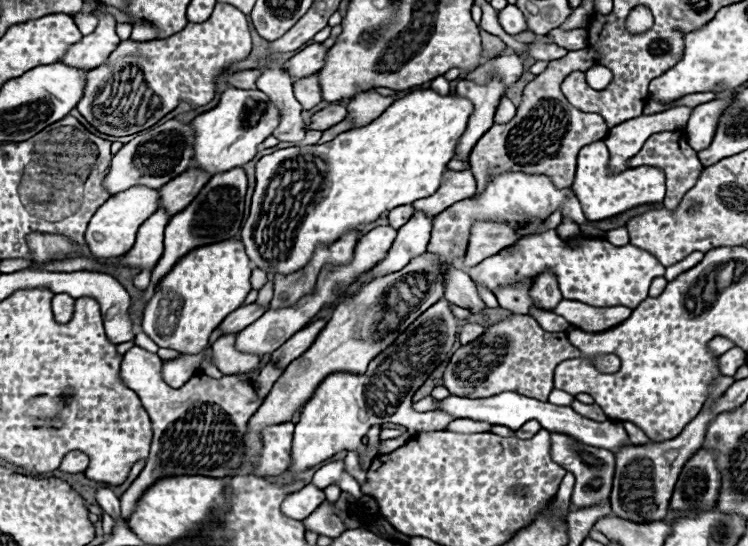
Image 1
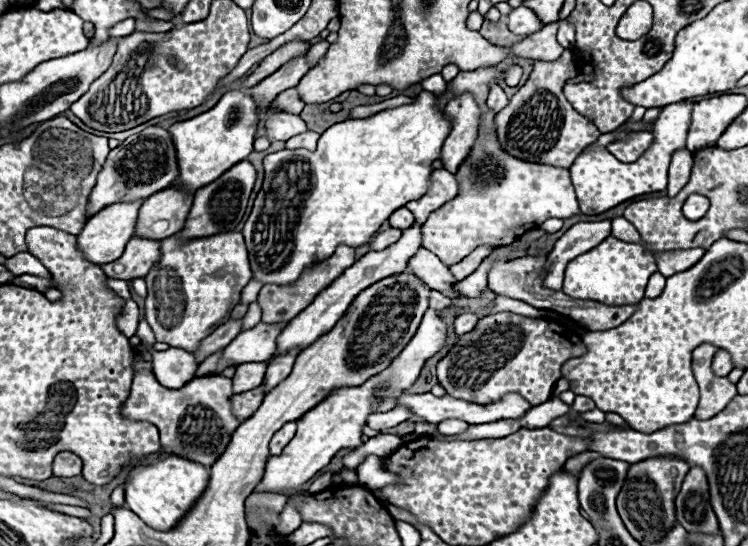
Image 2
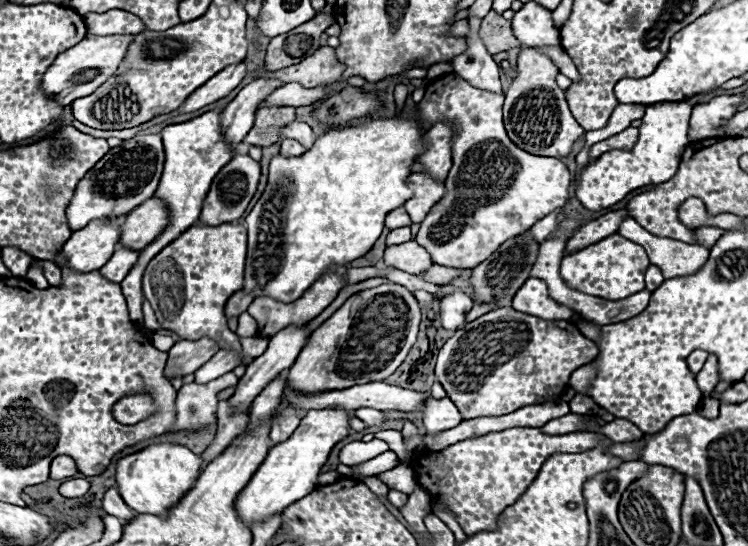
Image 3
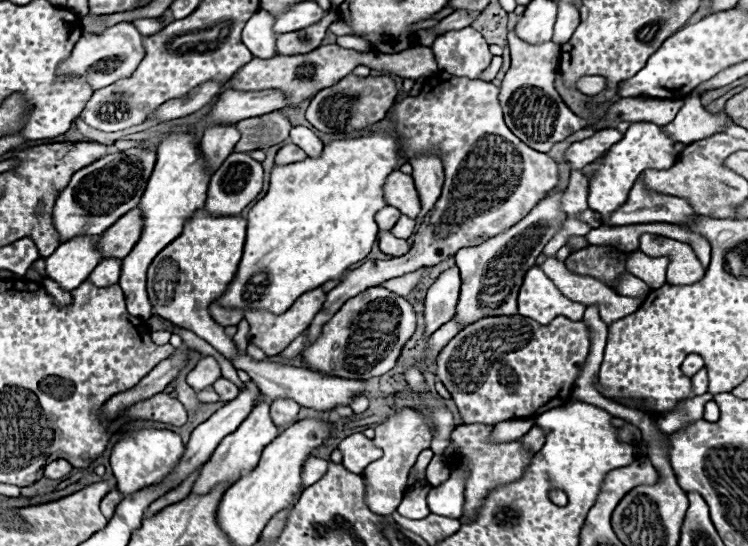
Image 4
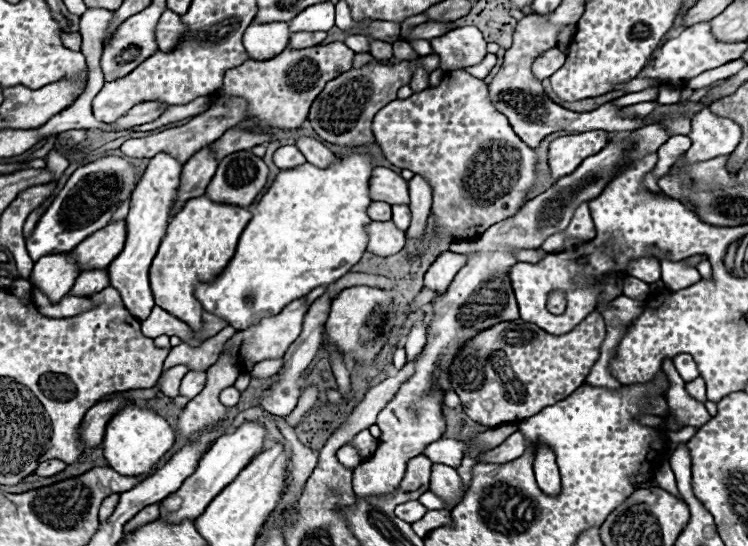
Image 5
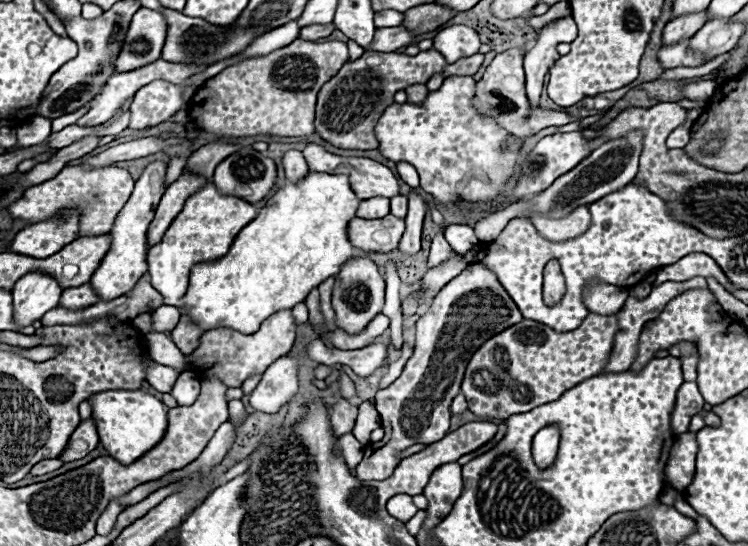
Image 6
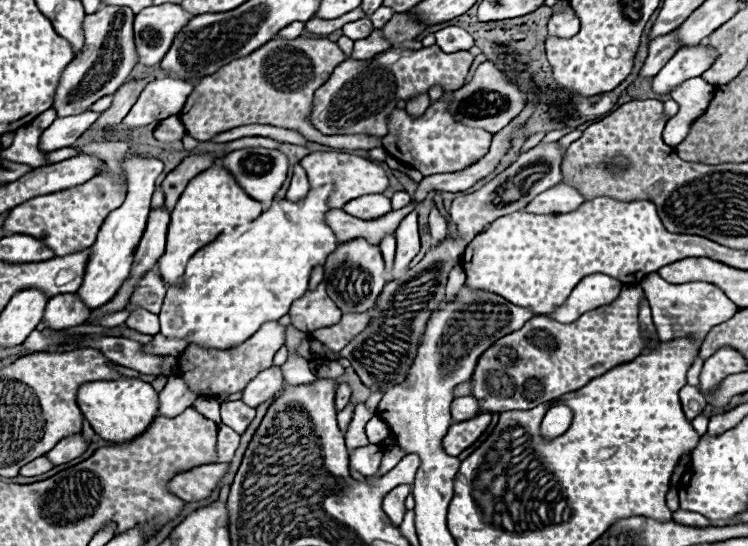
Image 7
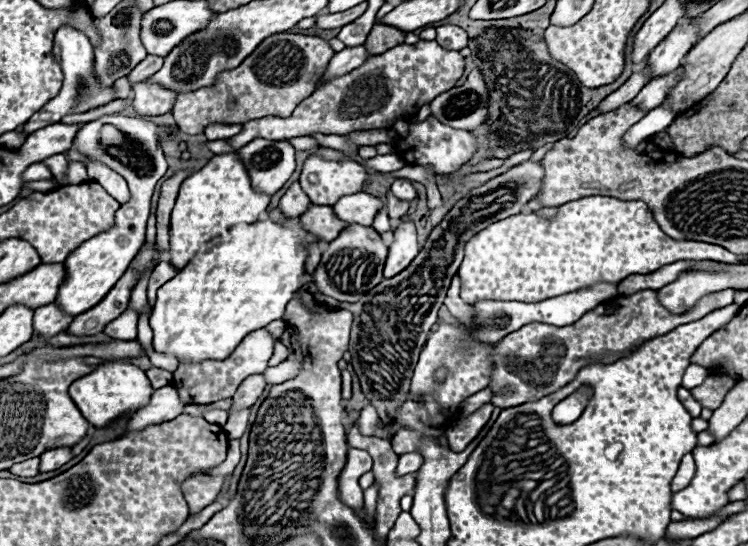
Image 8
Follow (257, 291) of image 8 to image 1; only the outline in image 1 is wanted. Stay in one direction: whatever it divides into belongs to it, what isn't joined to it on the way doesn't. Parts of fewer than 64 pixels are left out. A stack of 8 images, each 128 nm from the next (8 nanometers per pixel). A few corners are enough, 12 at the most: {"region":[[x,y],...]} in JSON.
{"region":[[416,90],[260,158],[246,254],[316,246],[432,196],[472,104]]}

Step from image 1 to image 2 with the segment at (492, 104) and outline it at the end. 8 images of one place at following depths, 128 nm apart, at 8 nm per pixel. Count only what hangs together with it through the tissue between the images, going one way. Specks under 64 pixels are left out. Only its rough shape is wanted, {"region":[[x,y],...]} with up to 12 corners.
{"region":[[462,94],[448,102],[444,116],[452,132],[440,160],[456,172],[476,138],[480,108]]}

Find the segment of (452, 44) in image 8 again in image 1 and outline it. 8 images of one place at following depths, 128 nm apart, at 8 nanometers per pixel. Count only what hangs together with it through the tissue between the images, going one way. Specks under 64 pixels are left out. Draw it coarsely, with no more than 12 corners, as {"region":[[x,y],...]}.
{"region":[[502,96],[494,114],[496,124],[506,124],[516,114],[516,106]]}

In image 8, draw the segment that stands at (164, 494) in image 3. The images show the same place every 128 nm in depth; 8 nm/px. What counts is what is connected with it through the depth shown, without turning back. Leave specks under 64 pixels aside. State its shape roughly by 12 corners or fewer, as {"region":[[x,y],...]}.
{"region":[[106,360],[68,394],[96,428],[154,390],[128,360]]}

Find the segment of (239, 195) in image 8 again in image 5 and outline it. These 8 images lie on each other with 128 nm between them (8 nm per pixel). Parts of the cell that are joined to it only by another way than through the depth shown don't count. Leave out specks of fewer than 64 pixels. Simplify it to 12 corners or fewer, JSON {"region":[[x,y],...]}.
{"region":[[192,198],[150,266],[154,302],[198,330],[192,288],[236,250],[252,212]]}

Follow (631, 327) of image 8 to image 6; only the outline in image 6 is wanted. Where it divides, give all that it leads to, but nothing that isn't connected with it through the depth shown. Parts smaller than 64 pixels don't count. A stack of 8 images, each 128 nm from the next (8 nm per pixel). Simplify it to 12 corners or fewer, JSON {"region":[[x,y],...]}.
{"region":[[618,314],[534,320],[482,344],[462,394],[506,420],[598,376]]}

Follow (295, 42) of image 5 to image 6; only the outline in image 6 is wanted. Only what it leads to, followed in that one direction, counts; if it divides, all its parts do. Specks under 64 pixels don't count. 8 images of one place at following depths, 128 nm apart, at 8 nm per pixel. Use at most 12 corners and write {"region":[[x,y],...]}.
{"region":[[312,24],[302,28],[302,40],[318,40],[332,34],[334,24]]}

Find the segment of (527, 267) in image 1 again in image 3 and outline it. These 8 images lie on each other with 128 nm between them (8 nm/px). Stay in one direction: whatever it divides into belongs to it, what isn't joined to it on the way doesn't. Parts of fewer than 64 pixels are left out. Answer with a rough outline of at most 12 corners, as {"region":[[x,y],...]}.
{"region":[[612,234],[562,259],[566,284],[608,300],[644,290],[648,256]]}

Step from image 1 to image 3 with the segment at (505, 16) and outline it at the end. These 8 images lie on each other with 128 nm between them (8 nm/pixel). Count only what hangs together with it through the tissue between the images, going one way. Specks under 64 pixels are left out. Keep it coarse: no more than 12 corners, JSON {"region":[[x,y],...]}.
{"region":[[526,2],[512,18],[522,46],[558,46],[552,12]]}

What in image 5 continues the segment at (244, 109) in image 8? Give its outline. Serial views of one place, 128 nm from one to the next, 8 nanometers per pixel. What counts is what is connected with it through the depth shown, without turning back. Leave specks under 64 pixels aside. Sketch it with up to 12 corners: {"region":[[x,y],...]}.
{"region":[[344,42],[246,60],[210,94],[244,122],[296,130],[324,84],[352,68]]}

